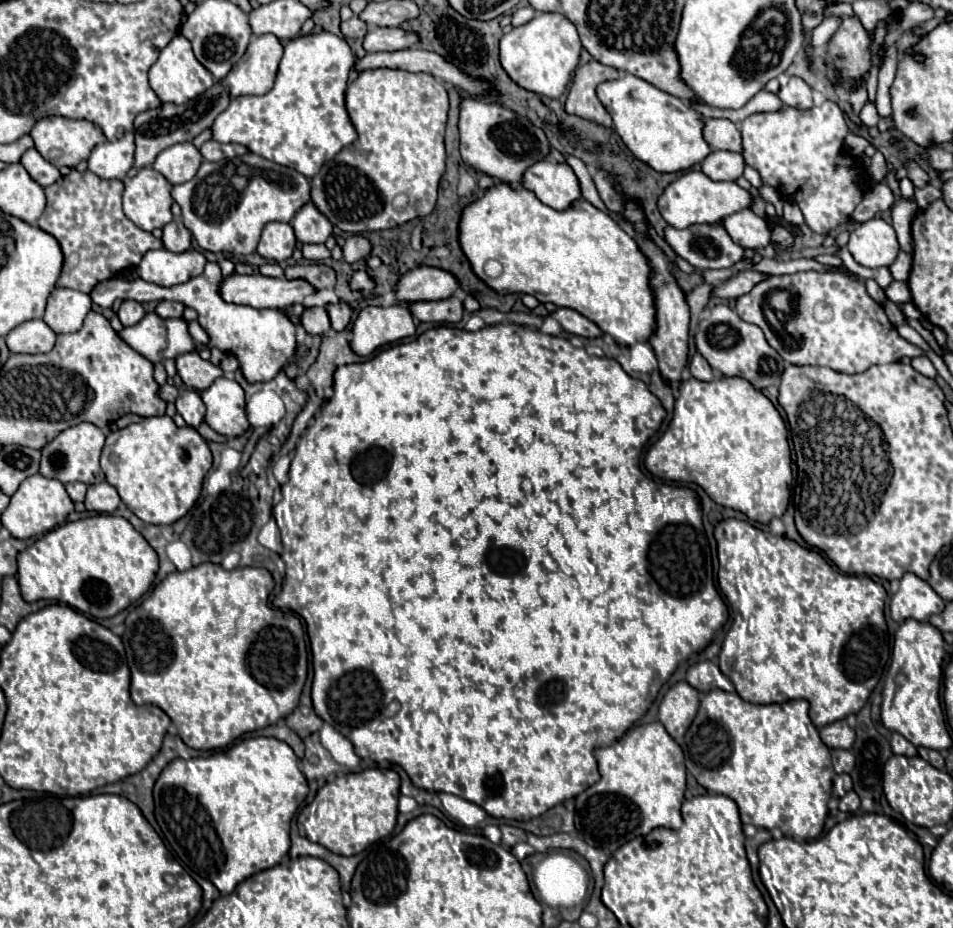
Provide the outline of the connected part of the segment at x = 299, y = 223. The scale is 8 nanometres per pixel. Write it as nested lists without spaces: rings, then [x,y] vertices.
[[[307,203],[295,213],[295,217],[291,219],[291,227],[297,241],[301,243],[325,243],[333,233],[333,225],[327,221],[327,217],[323,217],[323,213],[319,213],[313,203]]]

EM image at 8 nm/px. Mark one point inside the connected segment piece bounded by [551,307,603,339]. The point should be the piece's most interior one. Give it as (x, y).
(573, 322)

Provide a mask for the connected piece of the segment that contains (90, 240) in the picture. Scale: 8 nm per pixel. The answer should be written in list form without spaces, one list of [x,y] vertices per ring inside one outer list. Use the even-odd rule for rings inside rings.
[[[71,169],[69,175],[45,187],[45,195],[47,207],[37,225],[57,239],[65,257],[57,287],[91,293],[99,281],[119,277],[123,271],[137,267],[143,253],[163,247],[161,239],[139,229],[125,217],[121,209],[123,183],[117,179],[105,181],[91,171]]]

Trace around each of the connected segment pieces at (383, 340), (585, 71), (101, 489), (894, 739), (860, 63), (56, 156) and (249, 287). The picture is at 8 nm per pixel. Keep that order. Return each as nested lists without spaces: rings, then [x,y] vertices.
[[[365,307],[357,315],[351,333],[353,353],[367,357],[383,345],[415,335],[415,323],[407,307]]]
[[[595,59],[577,67],[571,91],[565,101],[565,111],[569,115],[577,115],[587,121],[593,121],[597,125],[611,127],[611,117],[605,111],[605,107],[601,105],[601,101],[597,99],[595,87],[601,81],[609,81],[609,79],[617,79],[617,77],[619,77],[617,69],[607,67]]]
[[[97,483],[91,485],[87,489],[87,497],[85,497],[85,509],[87,511],[97,511],[97,513],[111,513],[117,509],[117,505],[121,503],[119,493],[107,483]]]
[[[899,733],[891,735],[891,749],[893,749],[895,755],[905,755],[905,757],[915,757],[917,755],[917,749],[905,737],[901,737]]]
[[[843,17],[841,29],[827,45],[827,53],[833,57],[835,67],[843,69],[845,87],[853,89],[861,75],[871,67],[871,39],[857,17]]]
[[[43,117],[41,121],[35,123],[31,137],[35,141],[35,149],[41,153],[43,159],[53,163],[55,167],[75,167],[79,161],[87,159],[91,149],[99,143],[105,141],[103,131],[99,125],[91,121],[73,121],[65,117]]]
[[[229,275],[223,279],[221,297],[229,303],[251,305],[257,309],[285,309],[289,305],[303,303],[307,295],[315,295],[317,289],[303,279],[277,279],[265,275]]]

